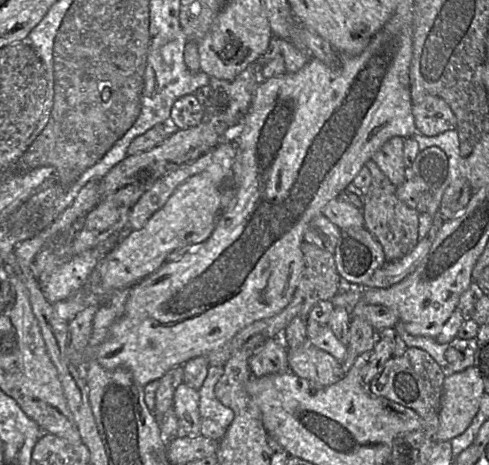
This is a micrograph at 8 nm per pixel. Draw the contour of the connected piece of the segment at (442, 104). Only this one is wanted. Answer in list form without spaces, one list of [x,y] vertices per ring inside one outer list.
[[[427,95],[421,101],[412,103],[411,109],[418,134],[433,137],[448,130],[456,130],[457,120],[453,111],[450,106],[438,96]]]

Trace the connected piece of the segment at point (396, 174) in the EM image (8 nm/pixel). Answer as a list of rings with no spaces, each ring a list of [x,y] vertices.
[[[392,137],[372,157],[372,161],[396,187],[406,181],[403,145],[404,138]]]

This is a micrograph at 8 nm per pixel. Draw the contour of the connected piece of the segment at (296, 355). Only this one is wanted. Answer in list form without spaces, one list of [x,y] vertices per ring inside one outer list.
[[[309,342],[288,349],[288,370],[318,386],[330,386],[343,377],[343,364]]]

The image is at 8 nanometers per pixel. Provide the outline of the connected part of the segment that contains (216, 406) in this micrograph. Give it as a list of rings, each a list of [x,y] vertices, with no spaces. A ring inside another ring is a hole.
[[[209,366],[208,374],[199,393],[199,414],[202,419],[211,419],[227,429],[232,423],[234,411],[224,406],[215,396],[215,385],[223,374],[222,366]]]

